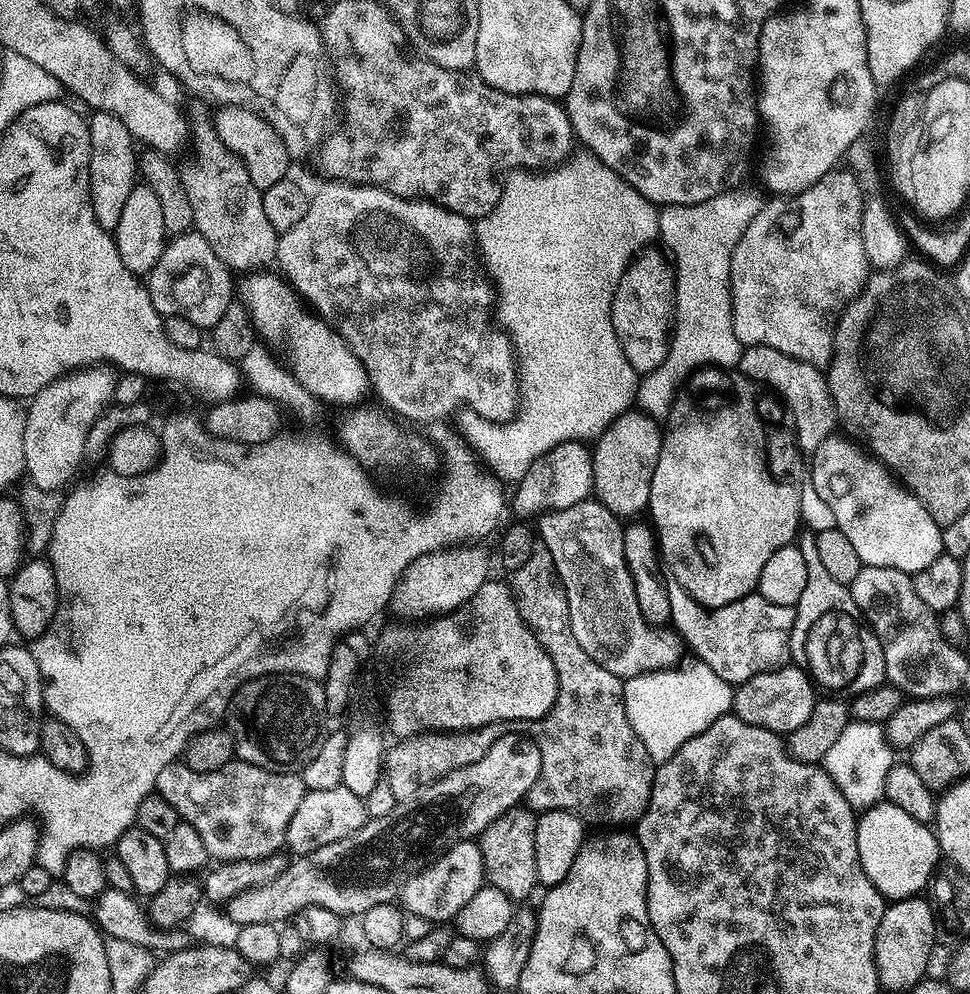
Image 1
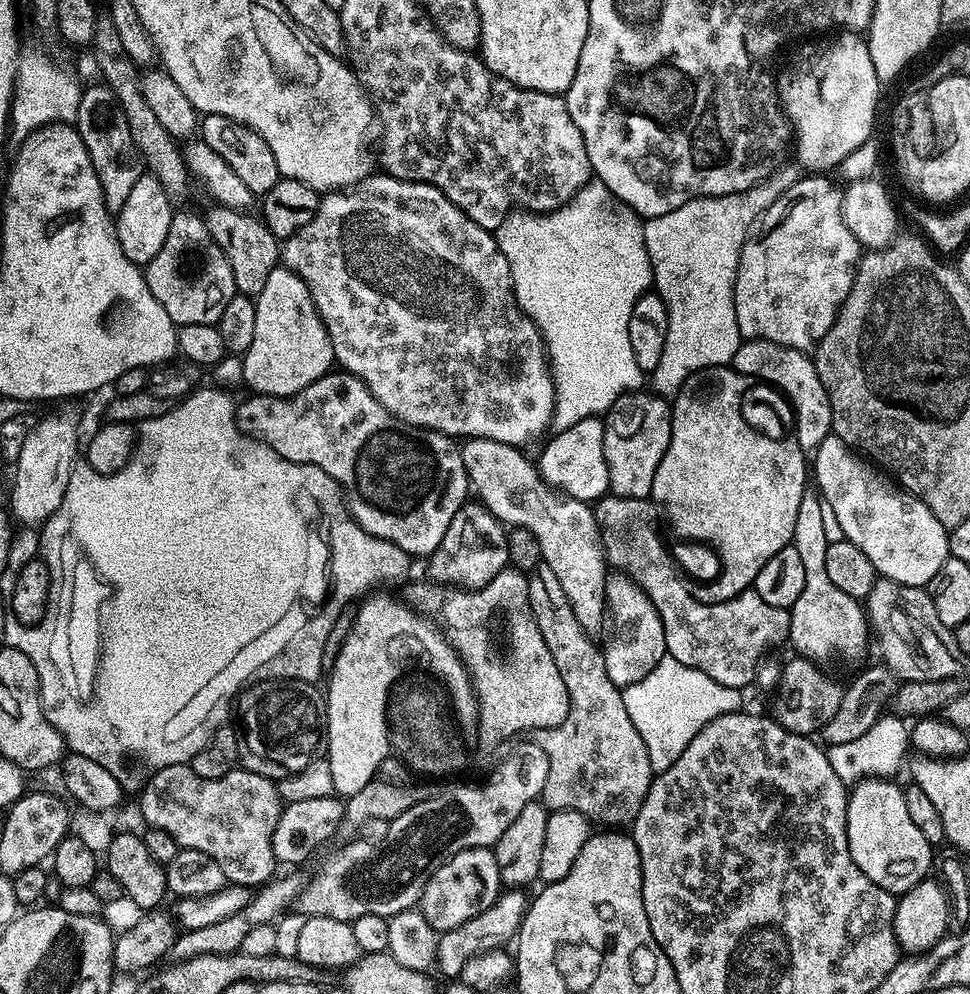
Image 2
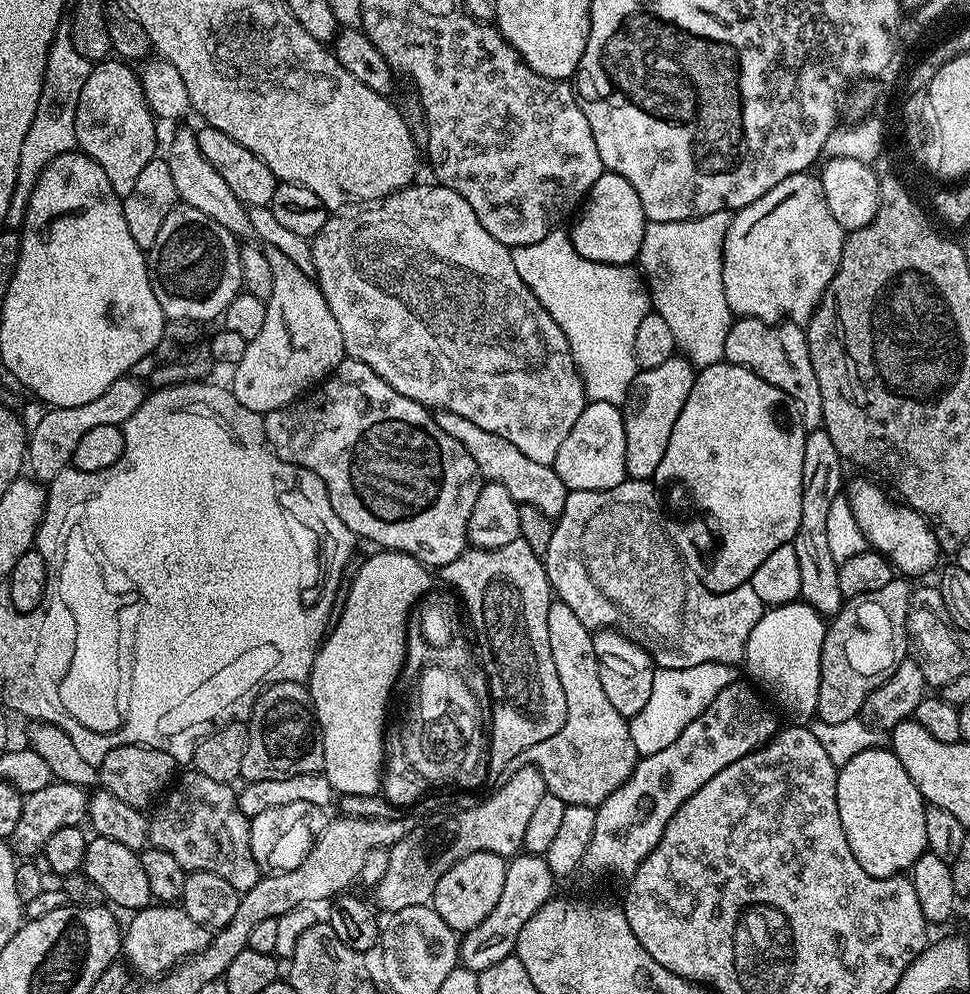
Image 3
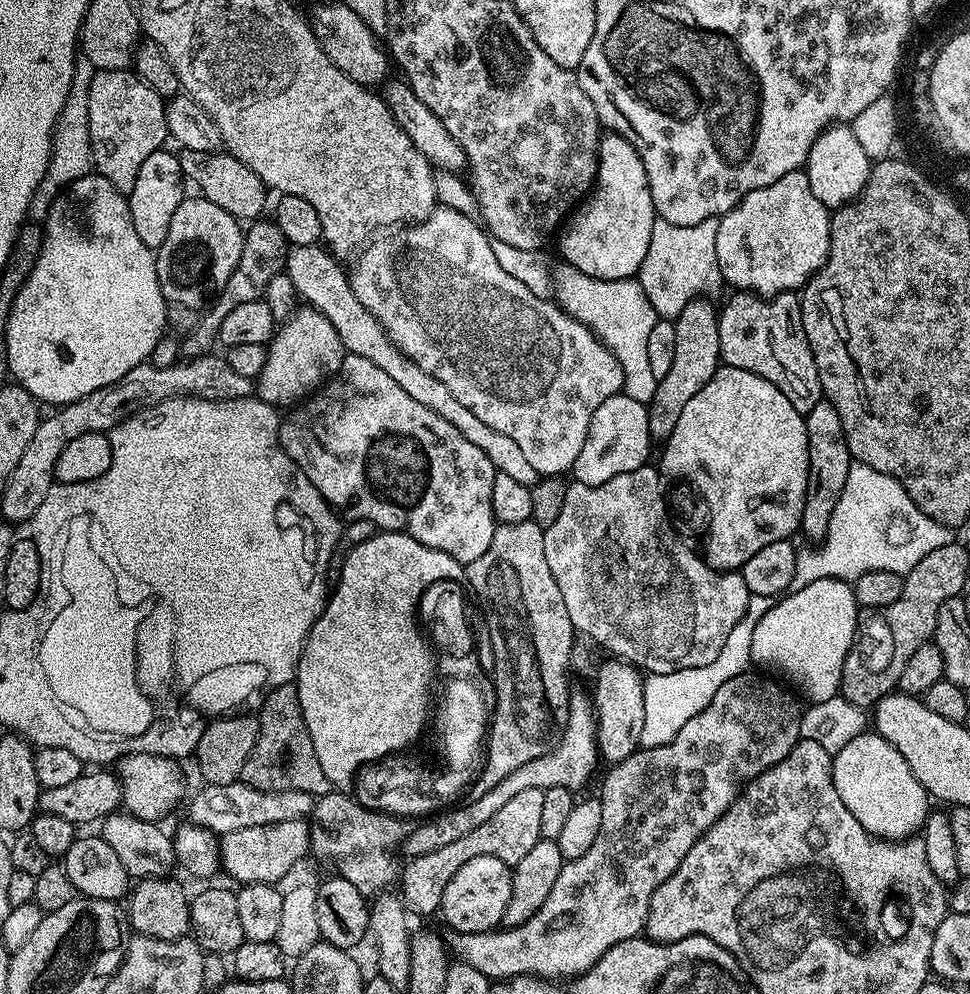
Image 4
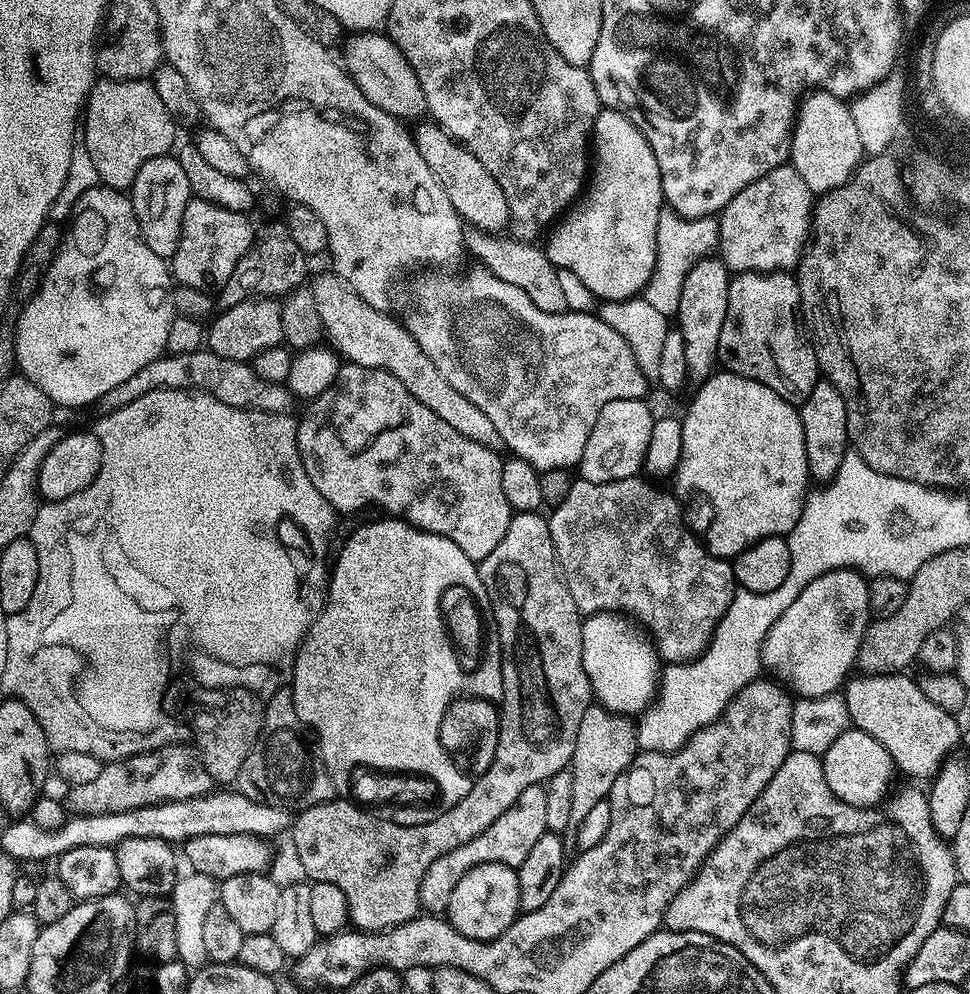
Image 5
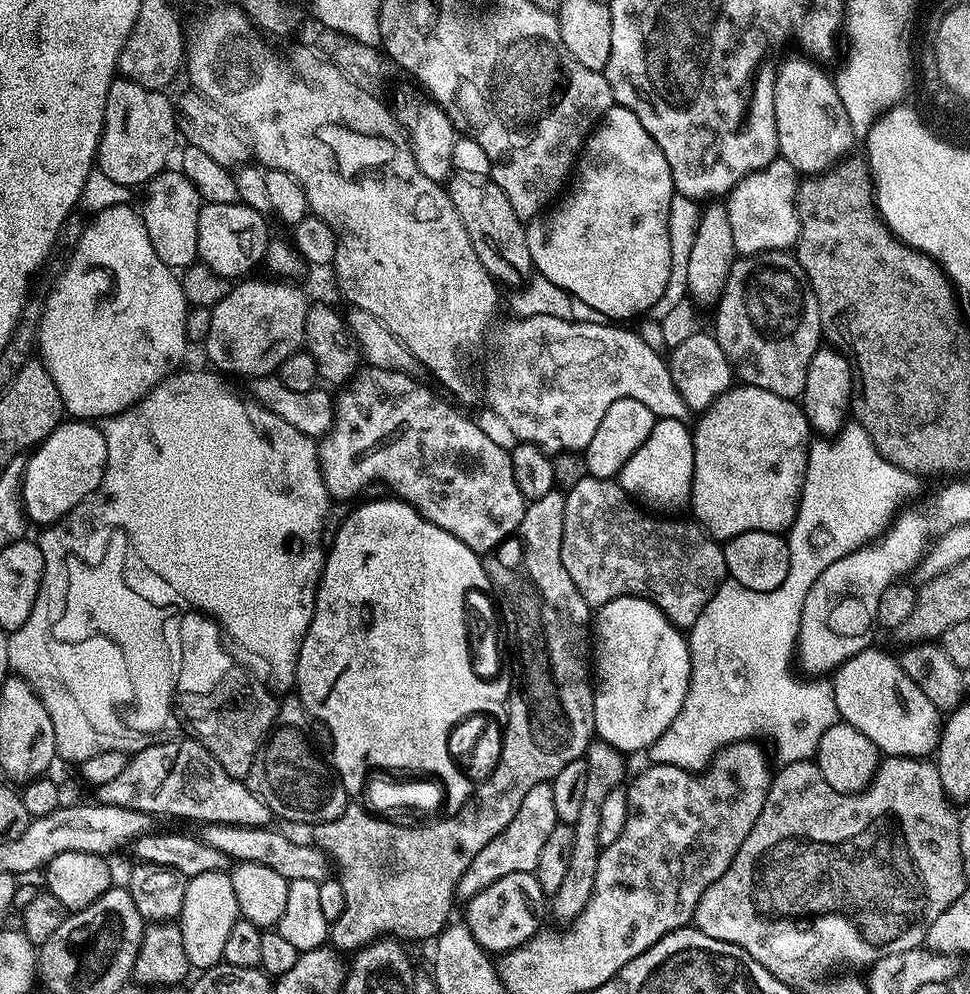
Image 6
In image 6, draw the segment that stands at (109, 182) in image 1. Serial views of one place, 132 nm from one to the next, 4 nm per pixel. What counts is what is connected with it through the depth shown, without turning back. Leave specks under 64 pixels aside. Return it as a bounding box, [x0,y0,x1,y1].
[96,78,178,186]

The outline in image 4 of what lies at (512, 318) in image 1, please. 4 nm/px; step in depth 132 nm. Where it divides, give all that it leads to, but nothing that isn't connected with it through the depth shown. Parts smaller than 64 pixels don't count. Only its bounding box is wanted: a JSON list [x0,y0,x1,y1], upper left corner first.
[552,262,658,404]

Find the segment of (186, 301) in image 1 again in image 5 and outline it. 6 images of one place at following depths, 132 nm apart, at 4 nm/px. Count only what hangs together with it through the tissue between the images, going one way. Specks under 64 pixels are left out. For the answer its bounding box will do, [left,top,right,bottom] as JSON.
[170,198,254,290]

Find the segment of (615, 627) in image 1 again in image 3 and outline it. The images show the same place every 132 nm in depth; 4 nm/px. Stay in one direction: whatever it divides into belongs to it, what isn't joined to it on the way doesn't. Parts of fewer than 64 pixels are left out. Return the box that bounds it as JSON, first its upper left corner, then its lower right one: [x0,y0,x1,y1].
[435,410,570,518]

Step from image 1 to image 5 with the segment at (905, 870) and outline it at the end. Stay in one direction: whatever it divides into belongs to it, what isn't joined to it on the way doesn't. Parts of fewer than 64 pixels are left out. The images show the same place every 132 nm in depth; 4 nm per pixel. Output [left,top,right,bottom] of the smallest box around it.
[822,726,894,808]

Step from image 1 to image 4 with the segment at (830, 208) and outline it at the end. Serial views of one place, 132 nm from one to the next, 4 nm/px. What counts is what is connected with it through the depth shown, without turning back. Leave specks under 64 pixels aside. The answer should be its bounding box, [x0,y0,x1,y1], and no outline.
[718,171,830,298]

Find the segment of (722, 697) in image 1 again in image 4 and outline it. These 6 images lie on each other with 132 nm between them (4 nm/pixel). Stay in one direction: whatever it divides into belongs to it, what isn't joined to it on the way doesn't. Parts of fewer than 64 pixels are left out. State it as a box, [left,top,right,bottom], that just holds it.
[640,596,773,748]

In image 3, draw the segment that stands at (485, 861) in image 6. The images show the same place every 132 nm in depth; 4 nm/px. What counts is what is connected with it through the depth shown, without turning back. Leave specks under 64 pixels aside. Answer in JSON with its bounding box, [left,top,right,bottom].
[374,766,545,914]

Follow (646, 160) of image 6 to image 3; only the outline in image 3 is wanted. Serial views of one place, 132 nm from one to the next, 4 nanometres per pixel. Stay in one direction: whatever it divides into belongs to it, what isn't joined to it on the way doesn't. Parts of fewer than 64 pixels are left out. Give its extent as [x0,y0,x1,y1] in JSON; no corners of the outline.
[570,172,646,264]

